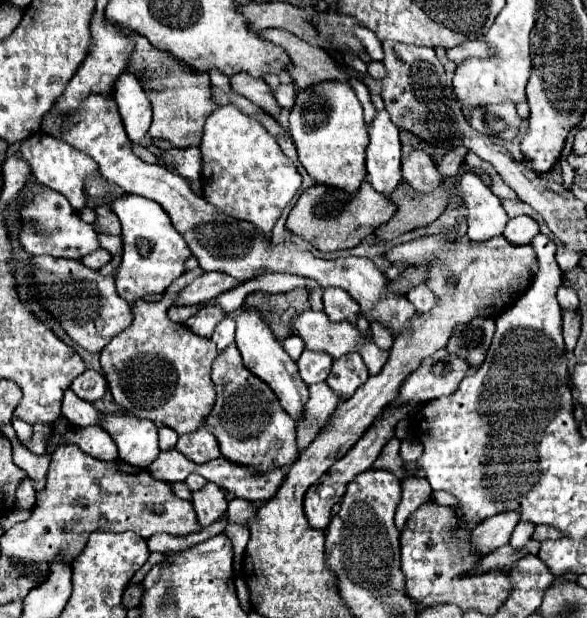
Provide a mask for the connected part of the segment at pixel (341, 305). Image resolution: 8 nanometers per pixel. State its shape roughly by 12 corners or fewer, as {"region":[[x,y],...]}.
{"region":[[324,288],[330,320],[352,320],[358,302],[342,288]]}

